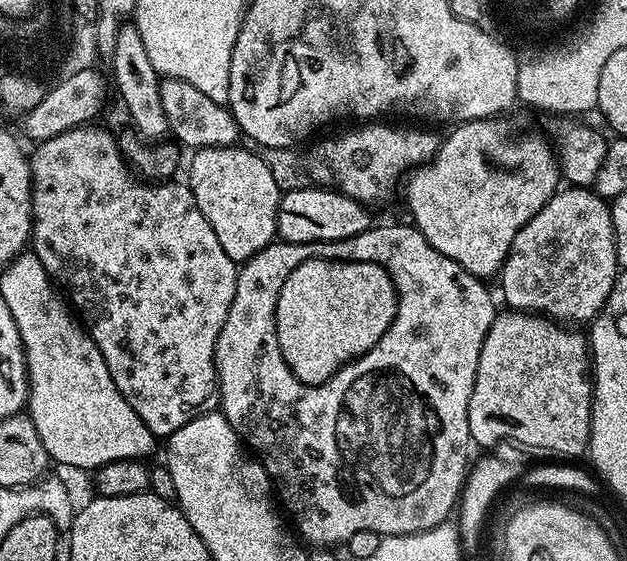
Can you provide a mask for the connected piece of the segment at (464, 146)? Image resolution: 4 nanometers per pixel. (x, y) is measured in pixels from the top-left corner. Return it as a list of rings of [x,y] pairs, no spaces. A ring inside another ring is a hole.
[[[492,117],[489,119],[474,119],[468,123],[458,124],[452,130],[455,132],[448,139],[444,138],[440,142],[439,149],[433,158],[423,166],[414,168],[405,179],[407,207],[411,210],[410,222],[422,233],[425,241],[429,241],[429,245],[433,245],[433,249],[437,249],[437,253],[445,253],[445,257],[457,261],[461,265],[461,269],[465,269],[470,275],[476,275],[478,279],[484,281],[490,280],[490,275],[498,276],[502,272],[503,263],[506,261],[509,249],[513,245],[513,237],[517,237],[517,233],[521,233],[524,225],[553,198],[556,191],[560,190],[561,187],[559,161],[552,144],[548,140],[547,144],[545,140],[538,139],[535,135],[514,135],[505,124],[499,122],[503,121]]]

